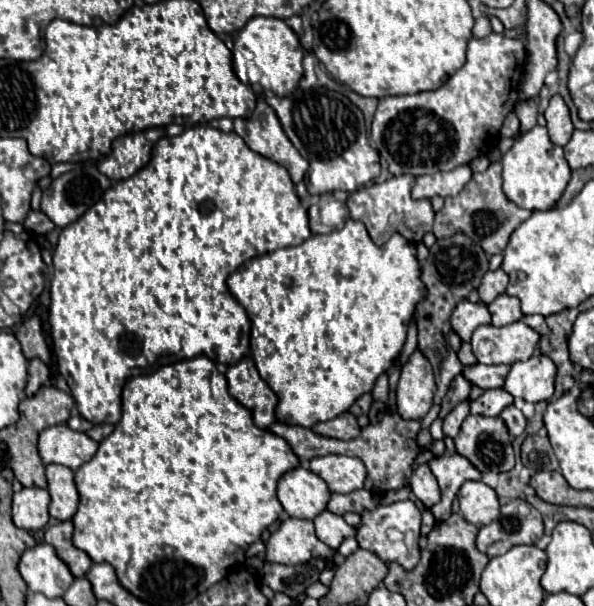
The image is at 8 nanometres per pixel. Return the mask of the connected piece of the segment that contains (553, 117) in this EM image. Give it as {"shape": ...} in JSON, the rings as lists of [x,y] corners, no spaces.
{"shape":[[[554,95],[550,99],[550,105],[544,113],[546,121],[548,121],[548,133],[550,133],[550,141],[556,145],[566,145],[572,137],[574,125],[570,121],[570,109],[566,107],[566,103],[562,101],[562,97]]]}

